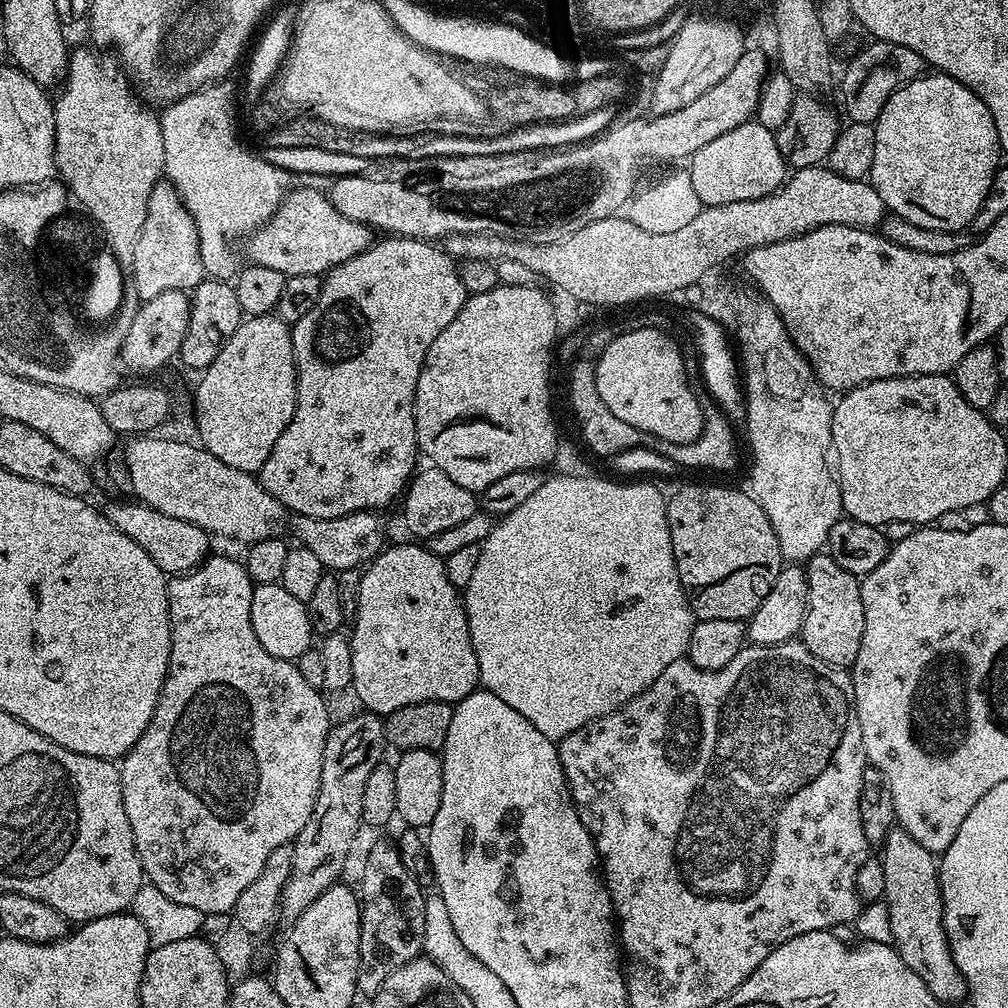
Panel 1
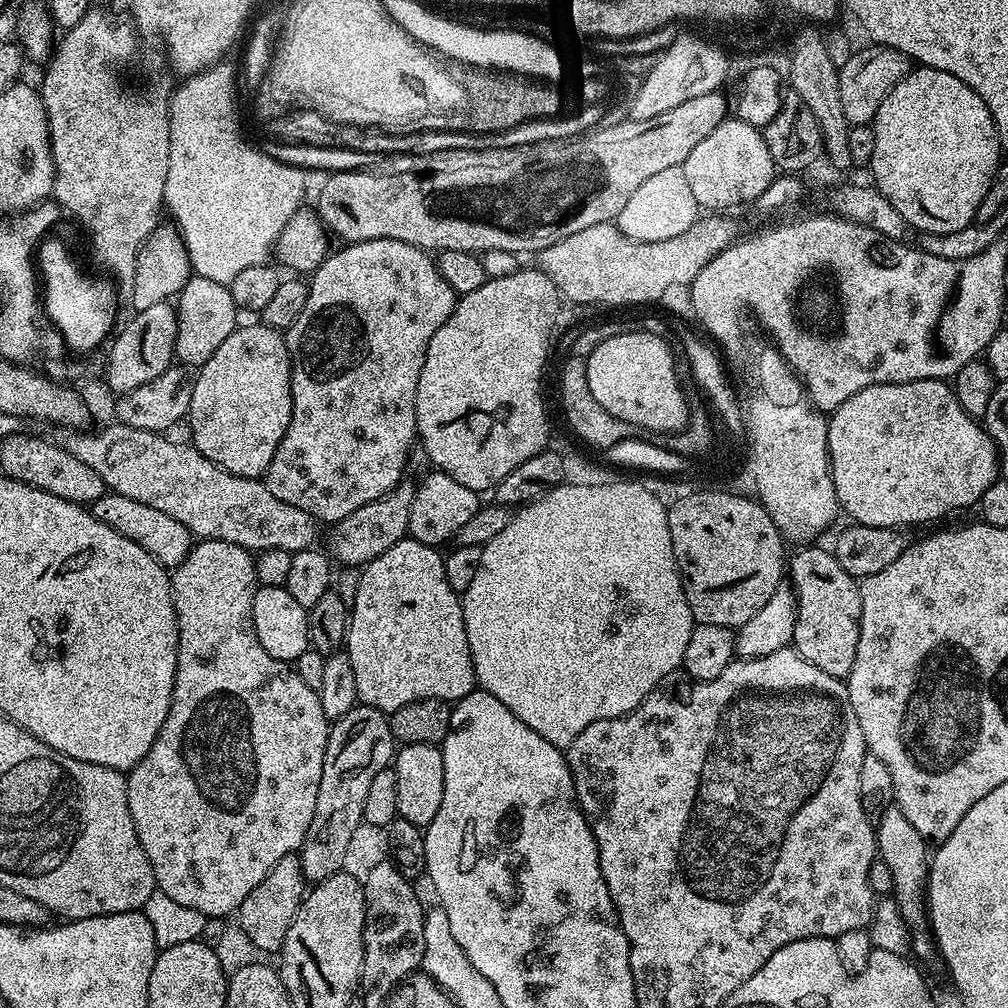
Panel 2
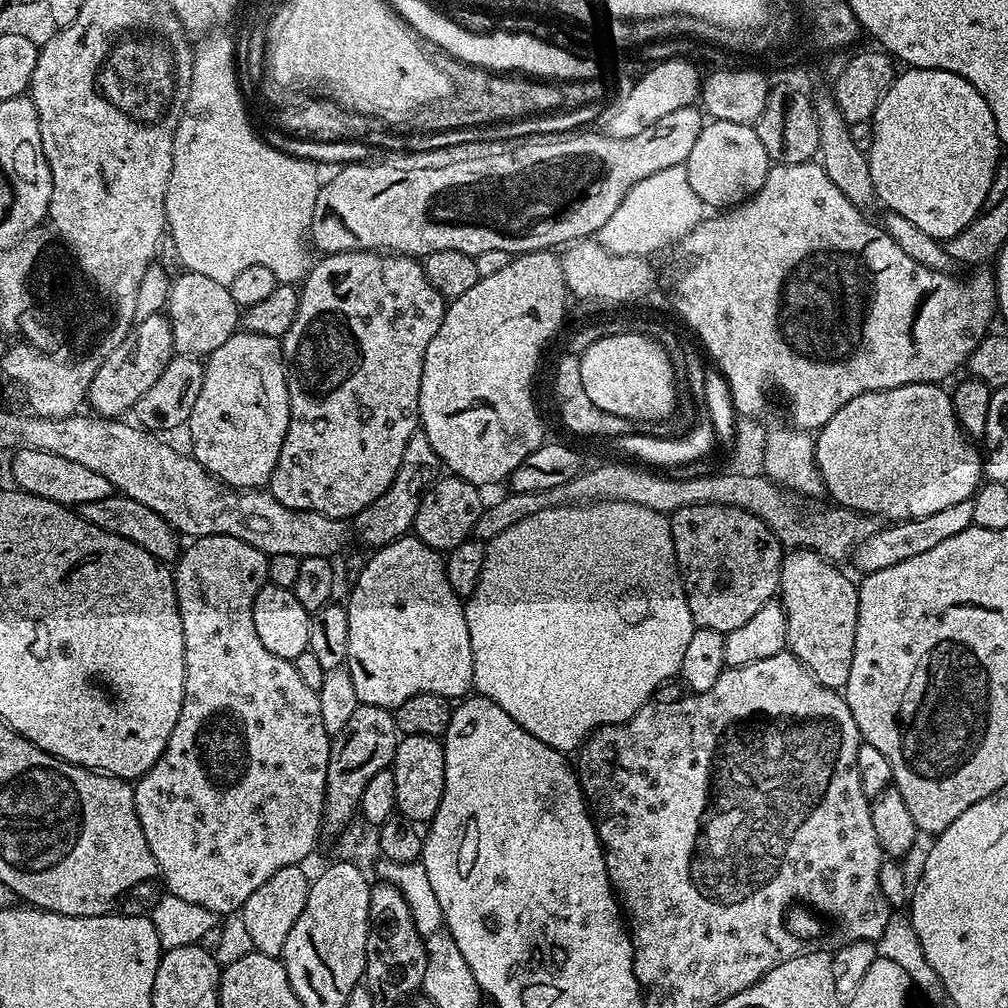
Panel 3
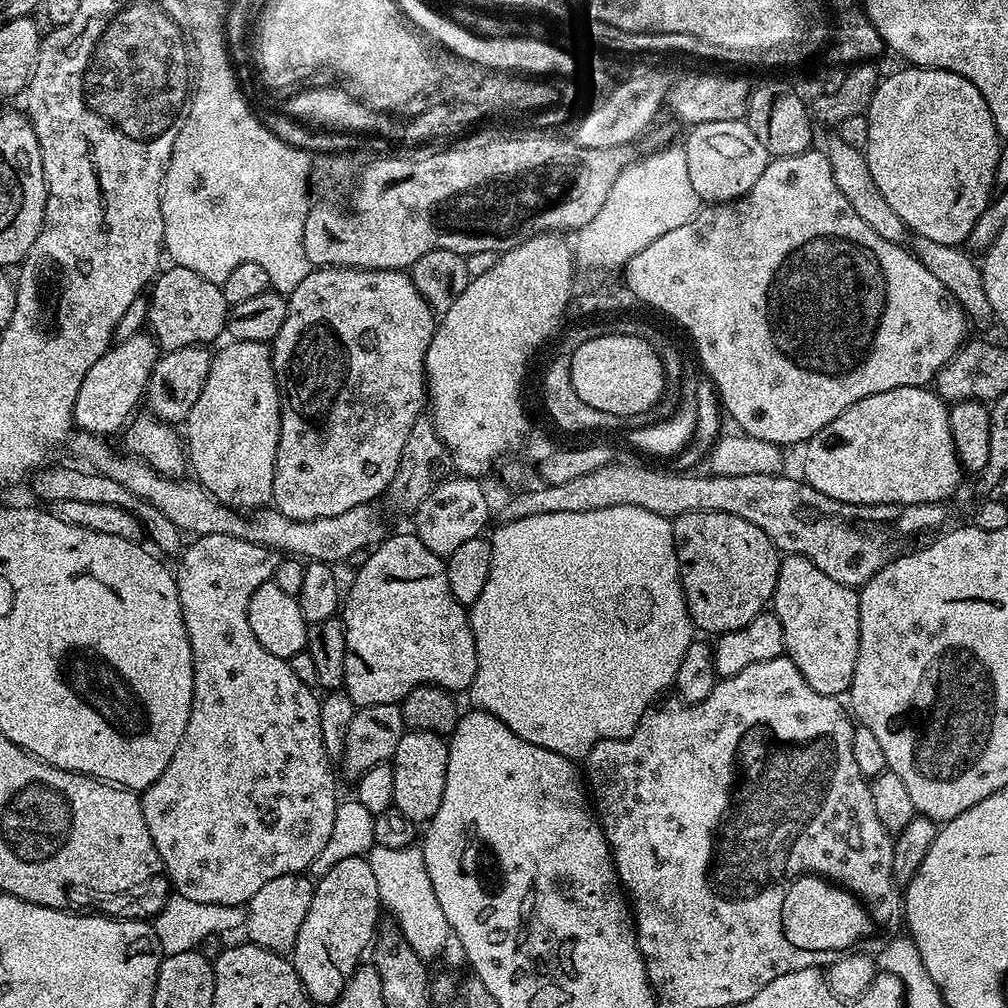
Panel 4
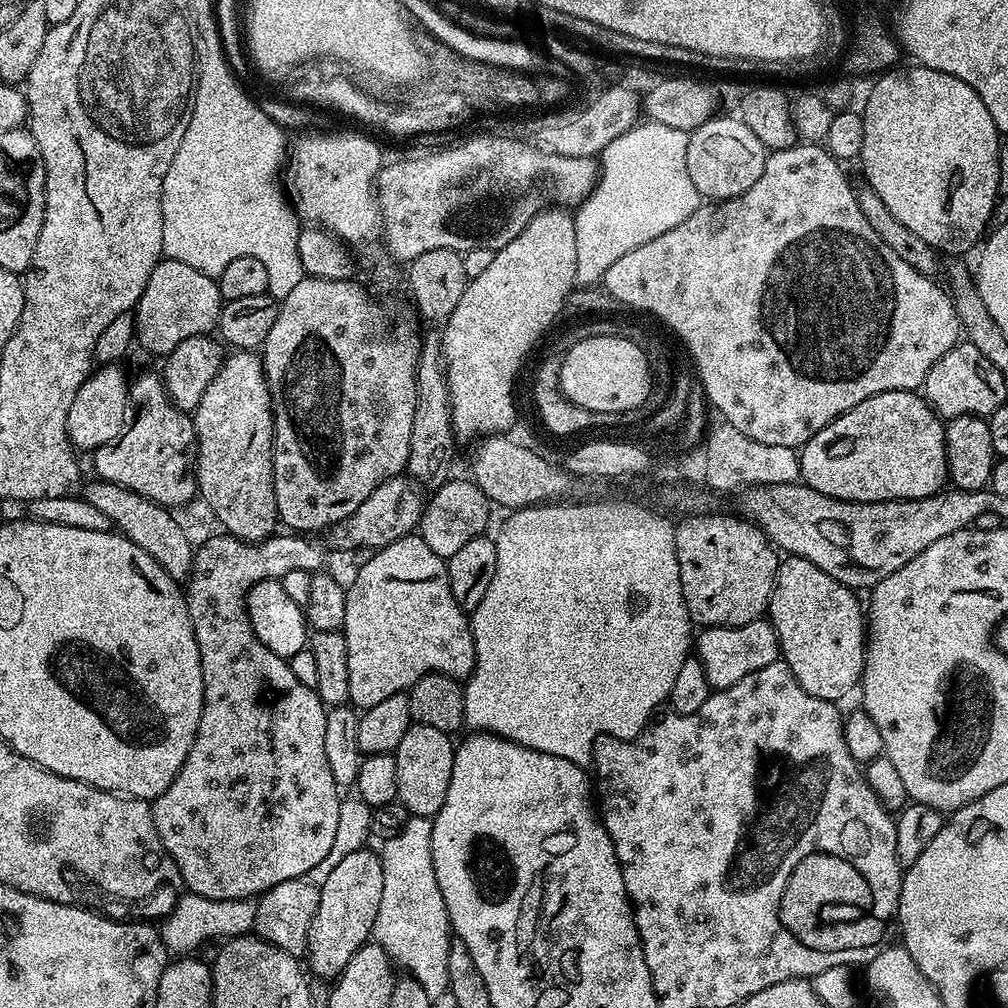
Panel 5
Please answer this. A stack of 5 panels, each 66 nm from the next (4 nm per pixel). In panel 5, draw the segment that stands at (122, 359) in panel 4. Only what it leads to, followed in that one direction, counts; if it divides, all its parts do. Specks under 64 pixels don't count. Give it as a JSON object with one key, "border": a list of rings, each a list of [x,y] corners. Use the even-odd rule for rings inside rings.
{"border":[[[119,363],[97,367],[86,382],[82,382],[78,394],[74,394],[74,402],[66,418],[68,441],[73,449],[95,450],[120,439],[126,427],[124,415],[130,412],[130,376],[120,367]]]}

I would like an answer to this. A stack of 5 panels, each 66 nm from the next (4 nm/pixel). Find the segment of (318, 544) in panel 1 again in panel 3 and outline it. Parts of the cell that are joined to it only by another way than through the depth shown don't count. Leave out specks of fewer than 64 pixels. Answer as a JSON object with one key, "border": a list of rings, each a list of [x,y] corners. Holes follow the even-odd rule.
{"border":[[[423,430],[410,434],[410,442],[406,442],[406,451],[402,454],[402,466],[398,466],[398,474],[394,474],[394,482],[370,506],[366,506],[354,518],[354,536],[368,547],[375,550],[394,542],[398,538],[409,535],[413,531],[412,523],[418,514],[422,493],[437,479],[442,465],[438,454],[434,454],[434,446],[430,446],[430,438],[426,438]]]}

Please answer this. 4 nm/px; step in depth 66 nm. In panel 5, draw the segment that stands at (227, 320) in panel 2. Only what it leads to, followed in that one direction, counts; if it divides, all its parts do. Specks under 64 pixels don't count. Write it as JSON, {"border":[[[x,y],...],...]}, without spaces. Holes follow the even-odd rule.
{"border":[[[161,259],[134,309],[135,343],[159,358],[166,358],[186,338],[209,335],[216,328],[221,307],[220,286],[213,277],[194,270],[194,266],[186,266],[186,262]]]}

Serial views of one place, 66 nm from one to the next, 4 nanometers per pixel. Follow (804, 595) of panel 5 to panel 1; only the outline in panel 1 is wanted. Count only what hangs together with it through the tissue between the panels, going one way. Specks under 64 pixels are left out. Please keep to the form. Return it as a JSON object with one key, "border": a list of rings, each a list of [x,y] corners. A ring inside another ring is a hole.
{"border":[[[817,554],[806,561],[804,568],[808,601],[806,618],[800,628],[799,639],[822,662],[835,668],[851,669],[862,646],[862,630],[866,630],[866,614],[862,614],[860,580],[848,573],[829,554]]]}

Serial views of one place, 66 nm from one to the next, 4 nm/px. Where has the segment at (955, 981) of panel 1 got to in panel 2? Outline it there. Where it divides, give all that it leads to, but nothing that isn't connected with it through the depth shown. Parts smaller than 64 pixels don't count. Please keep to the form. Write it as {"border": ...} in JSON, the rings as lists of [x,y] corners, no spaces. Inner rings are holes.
{"border":[[[895,806],[888,808],[875,821],[876,851],[879,859],[886,866],[890,866],[890,874],[894,874],[894,890],[897,906],[901,910],[902,918],[911,932],[911,951],[920,956],[933,955],[934,941],[928,922],[926,907],[926,889],[928,887],[928,866],[930,863],[930,848],[924,836],[914,830],[906,814]]]}

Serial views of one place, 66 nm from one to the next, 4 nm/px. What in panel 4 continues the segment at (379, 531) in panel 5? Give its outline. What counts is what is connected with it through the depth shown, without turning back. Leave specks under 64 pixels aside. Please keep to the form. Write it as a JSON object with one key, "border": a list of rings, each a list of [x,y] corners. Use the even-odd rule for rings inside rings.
{"border":[[[77,431],[70,440],[73,454],[85,460],[88,463],[85,465],[91,471],[101,472],[106,478],[114,478],[114,482],[122,482],[126,490],[158,506],[158,510],[162,510],[162,514],[166,514],[166,518],[170,518],[170,522],[174,522],[181,533],[192,532],[196,536],[230,534],[267,548],[275,548],[282,554],[291,554],[308,562],[320,560],[333,566],[339,565],[339,560],[348,560],[355,552],[363,553],[385,539],[384,520],[375,503],[354,506],[354,510],[313,520],[291,520],[272,506],[265,506],[252,515],[241,514],[237,509],[228,508],[215,500],[195,479],[164,476],[142,459],[123,451],[115,452],[108,443],[103,436],[91,436],[89,432],[82,431]]]}

